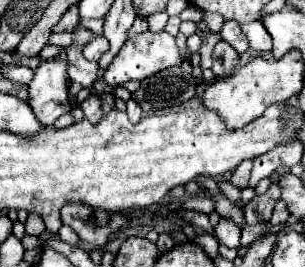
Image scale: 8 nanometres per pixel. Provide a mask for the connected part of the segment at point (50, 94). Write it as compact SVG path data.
M65 51L55 59L41 63L35 69L33 79L27 83L27 103L35 117L43 125L53 125L53 121L63 113L73 113L75 121L81 123L83 113L71 109L67 99L67 57Z

